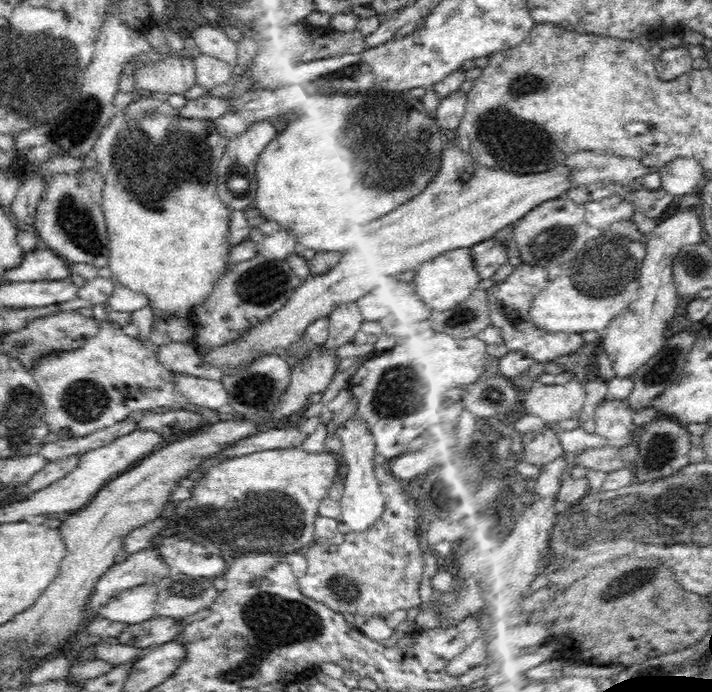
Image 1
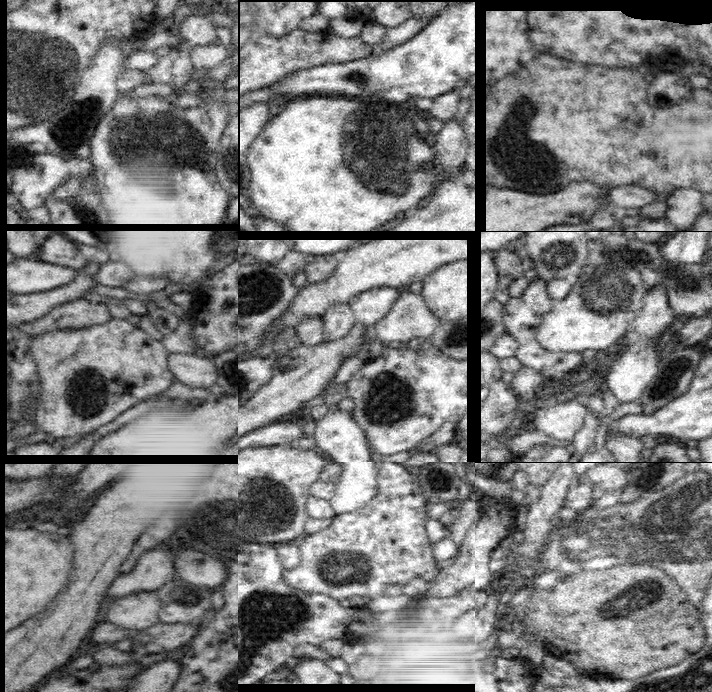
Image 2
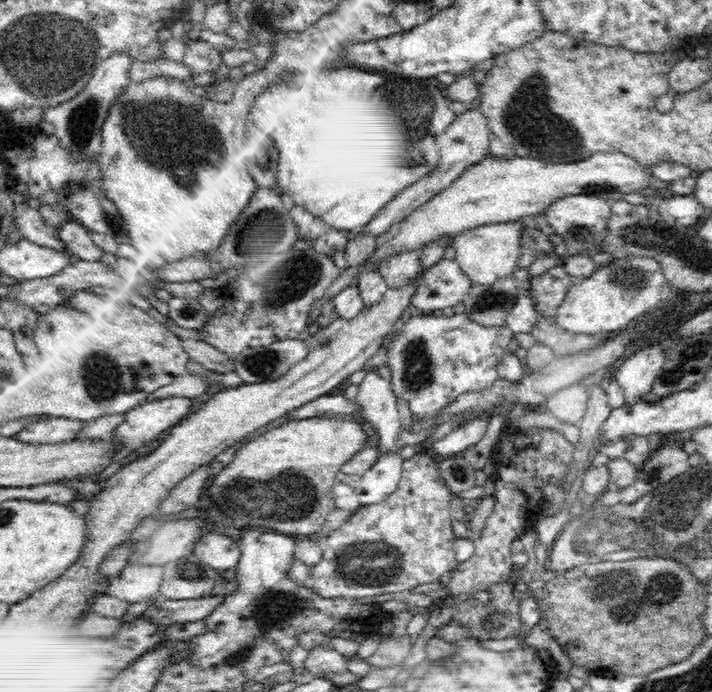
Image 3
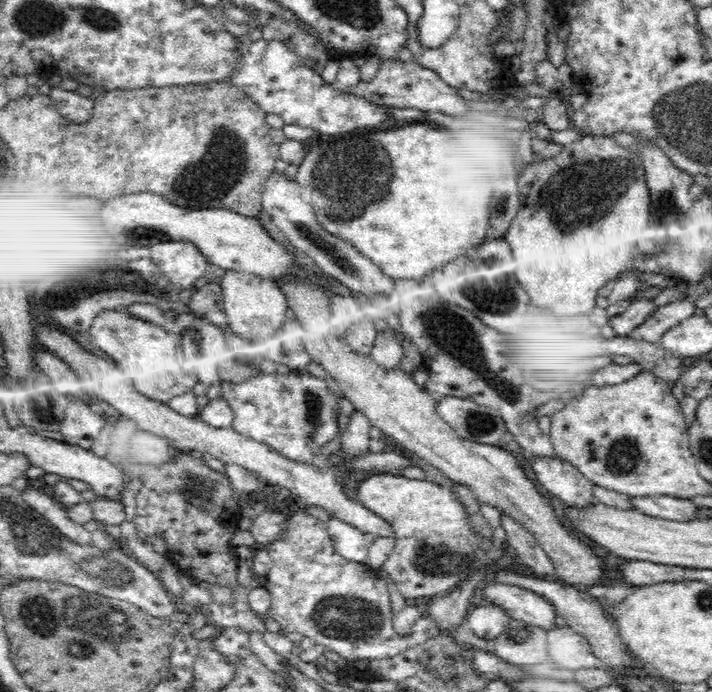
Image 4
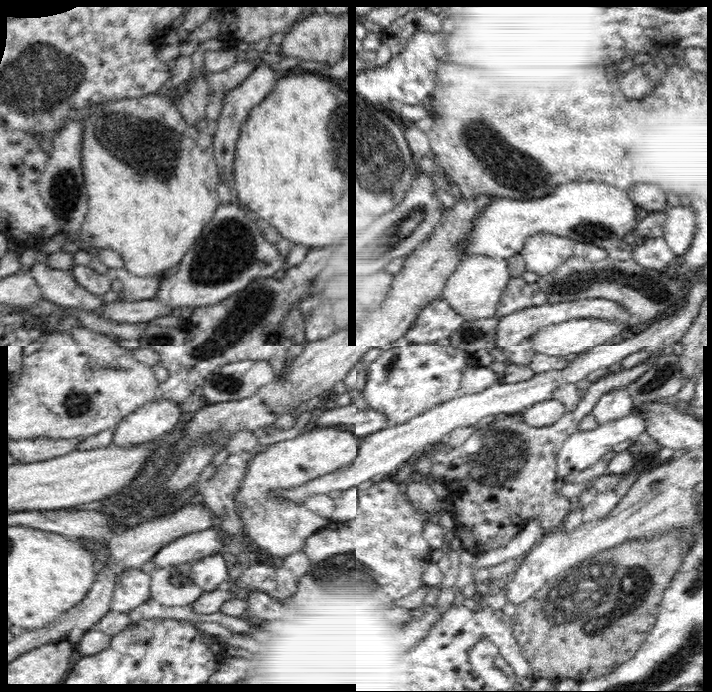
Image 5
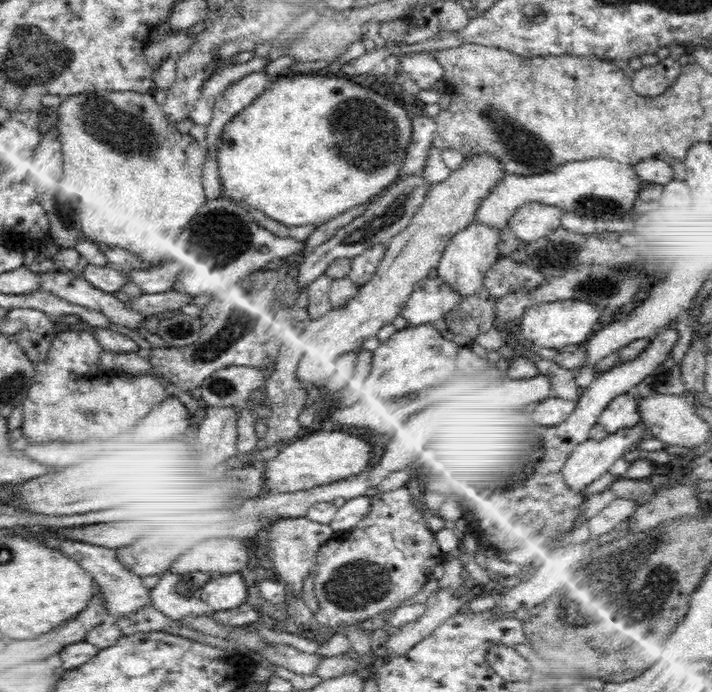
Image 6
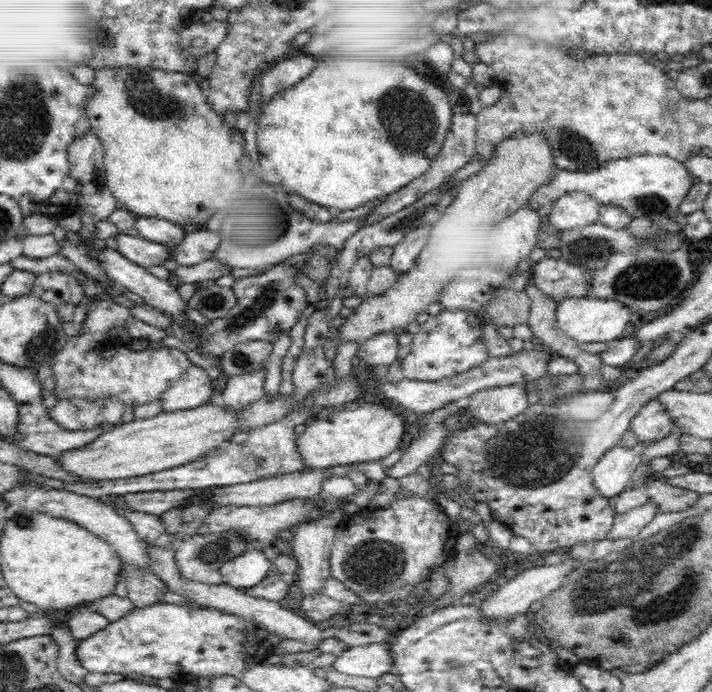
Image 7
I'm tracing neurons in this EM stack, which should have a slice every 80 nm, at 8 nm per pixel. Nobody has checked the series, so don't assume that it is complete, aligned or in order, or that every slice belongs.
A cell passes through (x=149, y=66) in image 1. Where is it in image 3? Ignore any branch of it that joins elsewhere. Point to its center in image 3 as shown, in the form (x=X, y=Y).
(x=200, y=57)

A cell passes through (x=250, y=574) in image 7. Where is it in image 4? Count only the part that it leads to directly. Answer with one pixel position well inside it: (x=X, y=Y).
(x=488, y=622)

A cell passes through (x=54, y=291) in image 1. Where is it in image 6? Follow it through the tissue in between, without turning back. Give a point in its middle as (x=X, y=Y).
(x=22, y=281)

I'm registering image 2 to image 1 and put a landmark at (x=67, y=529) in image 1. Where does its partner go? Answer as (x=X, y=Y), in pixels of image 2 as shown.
(x=72, y=533)

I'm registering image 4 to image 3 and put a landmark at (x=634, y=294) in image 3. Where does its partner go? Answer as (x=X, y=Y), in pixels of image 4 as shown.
(x=115, y=338)

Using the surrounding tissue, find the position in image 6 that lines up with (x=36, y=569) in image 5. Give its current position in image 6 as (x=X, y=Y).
(x=30, y=578)

